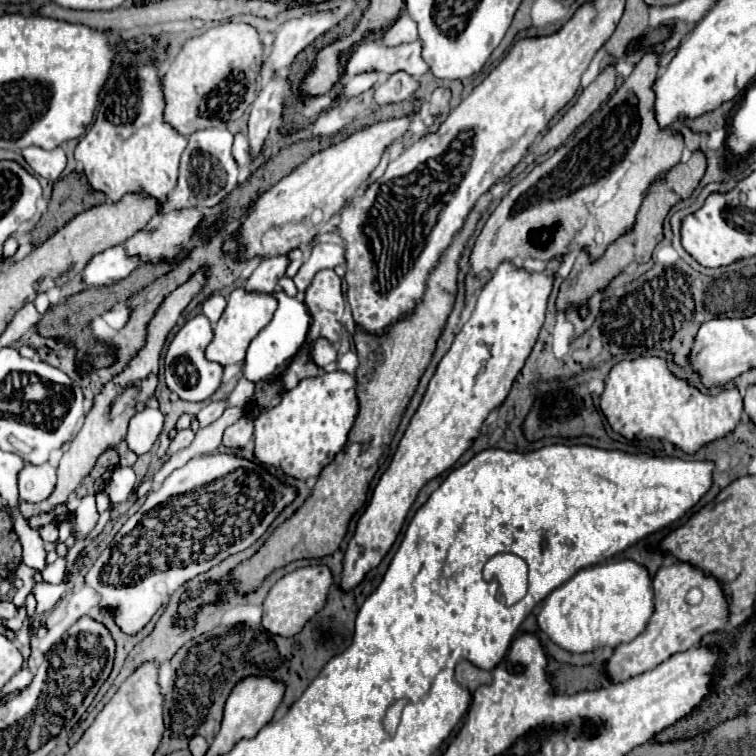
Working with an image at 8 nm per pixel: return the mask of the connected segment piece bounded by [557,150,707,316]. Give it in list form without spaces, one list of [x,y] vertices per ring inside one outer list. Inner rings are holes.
[[[695,150],[687,162],[675,164],[673,168],[669,168],[665,174],[661,174],[657,180],[651,182],[649,190],[647,190],[645,196],[643,196],[643,204],[641,204],[641,208],[639,208],[639,212],[637,212],[637,218],[635,218],[633,228],[631,228],[629,232],[625,232],[623,236],[619,236],[619,238],[603,252],[603,256],[591,258],[585,248],[579,250],[569,280],[565,280],[565,282],[561,284],[559,298],[557,298],[557,310],[579,306],[579,308],[581,308],[581,314],[585,316],[585,314],[587,314],[585,304],[587,304],[587,300],[589,300],[589,296],[591,296],[593,292],[605,288],[629,262],[647,262],[647,260],[651,258],[653,248],[655,248],[657,242],[663,238],[663,220],[665,220],[669,208],[671,208],[677,200],[687,198],[687,196],[693,192],[693,188],[699,184],[701,176],[705,174],[705,168],[707,168],[707,158],[705,158],[705,154],[703,154],[701,150]]]

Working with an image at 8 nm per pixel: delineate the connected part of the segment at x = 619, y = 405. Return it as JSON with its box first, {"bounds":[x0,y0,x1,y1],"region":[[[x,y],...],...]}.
{"bounds":[601,356,743,454],"region":[[[639,356],[633,360],[621,360],[617,362],[607,376],[605,390],[601,394],[601,410],[611,424],[611,428],[625,438],[631,440],[645,440],[645,438],[669,438],[671,444],[679,446],[683,452],[693,454],[703,444],[713,442],[735,430],[735,426],[741,420],[743,412],[743,398],[737,388],[723,388],[719,394],[703,394],[695,386],[691,386],[687,380],[677,378],[669,368],[667,360],[659,356]]]}

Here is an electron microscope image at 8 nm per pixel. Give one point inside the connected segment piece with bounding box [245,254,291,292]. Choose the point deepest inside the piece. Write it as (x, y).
(265, 278)

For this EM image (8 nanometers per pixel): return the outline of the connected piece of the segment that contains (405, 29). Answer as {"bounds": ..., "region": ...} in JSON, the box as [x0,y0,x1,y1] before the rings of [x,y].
{"bounds":[381,12,417,46],"region":[[[405,12],[383,32],[381,38],[385,46],[399,46],[403,42],[415,42],[415,40],[417,40],[417,24]]]}

